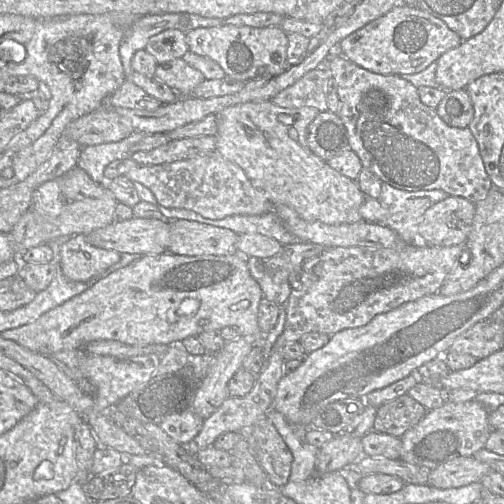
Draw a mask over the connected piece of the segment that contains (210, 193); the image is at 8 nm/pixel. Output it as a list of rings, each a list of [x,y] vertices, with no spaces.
[[[217,151],[170,164],[141,165],[130,170],[126,176],[133,183],[139,182],[147,187],[160,205],[192,210],[211,220],[234,215],[257,216],[274,211],[274,205],[253,187],[245,172]]]

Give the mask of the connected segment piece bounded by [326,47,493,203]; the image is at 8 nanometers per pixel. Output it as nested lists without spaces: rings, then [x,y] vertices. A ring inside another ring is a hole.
[[[339,47],[326,62],[337,84],[340,101],[338,117],[346,127],[350,149],[361,160],[363,168],[370,170],[382,182],[405,191],[445,191],[472,203],[484,199],[493,188],[486,172],[478,143],[468,127],[457,128],[446,124],[442,118],[420,100],[418,88],[400,75],[382,75],[362,68],[344,57]]]

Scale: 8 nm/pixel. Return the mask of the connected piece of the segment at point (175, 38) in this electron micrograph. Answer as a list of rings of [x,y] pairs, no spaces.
[[[178,29],[164,30],[152,36],[145,47],[156,60],[157,64],[167,62],[175,58],[182,58],[189,50],[185,33]]]

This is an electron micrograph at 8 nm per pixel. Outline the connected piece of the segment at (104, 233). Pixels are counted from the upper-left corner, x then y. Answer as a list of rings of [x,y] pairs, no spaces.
[[[132,218],[85,234],[94,247],[134,255],[158,255],[167,252],[170,222]]]

